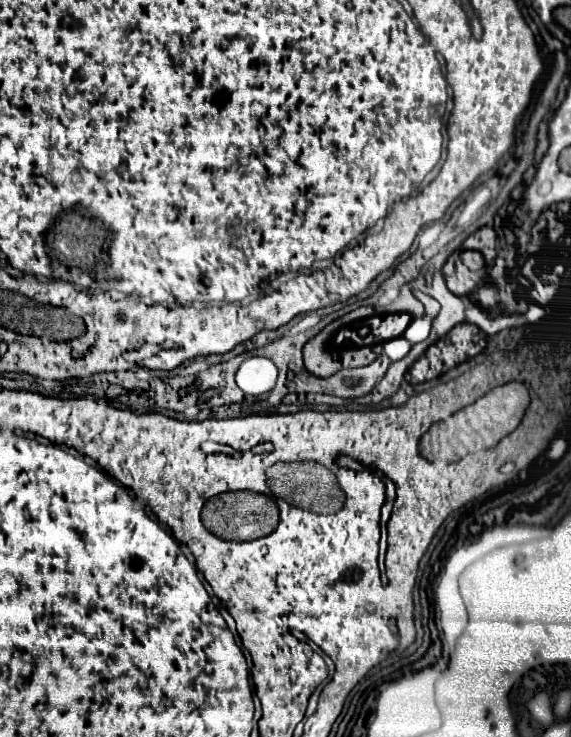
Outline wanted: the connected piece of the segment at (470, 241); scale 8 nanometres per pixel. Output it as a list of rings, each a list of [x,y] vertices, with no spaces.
[[[492,227],[478,229],[476,233],[472,233],[462,243],[462,249],[476,249],[476,251],[480,251],[486,257],[488,267],[492,267],[494,257],[496,257],[496,233],[494,233],[494,229]]]

